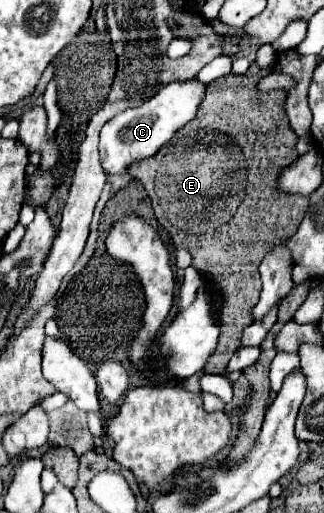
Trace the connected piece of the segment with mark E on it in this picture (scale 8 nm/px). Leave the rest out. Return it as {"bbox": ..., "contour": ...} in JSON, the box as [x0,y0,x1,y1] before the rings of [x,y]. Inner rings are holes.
{"bbox":[130,63,308,375],"contour":[[[252,63],[246,75],[230,73],[212,81],[206,89],[206,99],[200,105],[198,115],[186,127],[182,127],[168,141],[168,145],[160,149],[158,155],[130,167],[130,175],[142,181],[148,191],[158,223],[170,233],[176,247],[184,247],[192,253],[192,265],[204,273],[210,289],[220,299],[222,333],[216,353],[204,367],[206,373],[220,375],[226,369],[230,357],[240,349],[242,331],[254,323],[252,309],[256,307],[262,291],[258,265],[272,247],[288,241],[294,235],[298,223],[308,211],[308,197],[298,199],[296,195],[278,195],[280,171],[290,167],[290,163],[294,163],[294,159],[300,155],[296,153],[298,137],[294,135],[284,111],[286,91],[256,91],[258,81],[266,75],[270,75],[270,69],[260,69],[256,63]]]}

